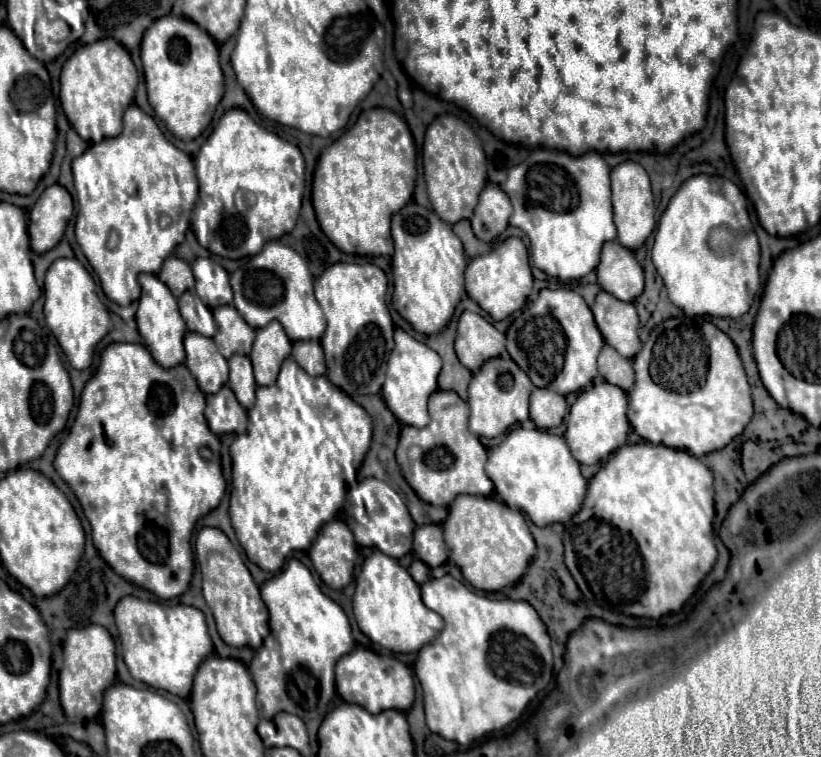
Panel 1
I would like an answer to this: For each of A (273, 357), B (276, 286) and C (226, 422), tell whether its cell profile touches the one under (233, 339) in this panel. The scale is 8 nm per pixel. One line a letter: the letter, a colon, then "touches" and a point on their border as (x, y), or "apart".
A: touches (253, 343)
B: touches (242, 317)
C: apart

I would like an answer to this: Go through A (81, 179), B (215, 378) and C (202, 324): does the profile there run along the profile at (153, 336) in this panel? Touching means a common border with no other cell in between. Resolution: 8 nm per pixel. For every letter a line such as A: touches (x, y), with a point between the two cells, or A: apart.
A: touches (140, 284)
B: touches (183, 346)
C: touches (181, 315)

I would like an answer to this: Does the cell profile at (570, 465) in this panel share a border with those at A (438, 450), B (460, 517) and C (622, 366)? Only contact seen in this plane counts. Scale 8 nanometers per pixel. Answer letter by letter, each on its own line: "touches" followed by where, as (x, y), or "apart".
A: touches (485, 468)
B: touches (515, 509)
C: apart

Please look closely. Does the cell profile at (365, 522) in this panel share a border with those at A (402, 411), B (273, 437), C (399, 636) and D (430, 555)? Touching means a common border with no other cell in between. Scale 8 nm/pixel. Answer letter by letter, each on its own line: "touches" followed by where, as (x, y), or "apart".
A: apart
B: touches (345, 497)
C: touches (385, 553)
D: touches (412, 539)

